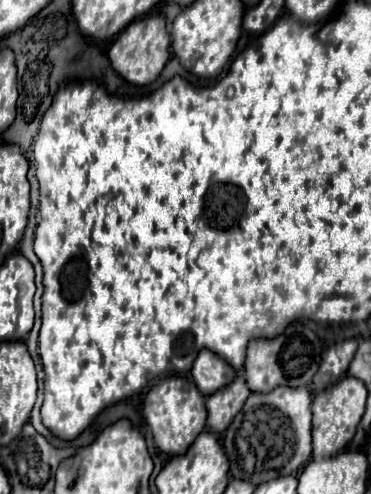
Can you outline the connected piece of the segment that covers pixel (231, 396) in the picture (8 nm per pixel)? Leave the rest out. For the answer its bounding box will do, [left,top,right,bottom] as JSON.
[206,375,250,433]

